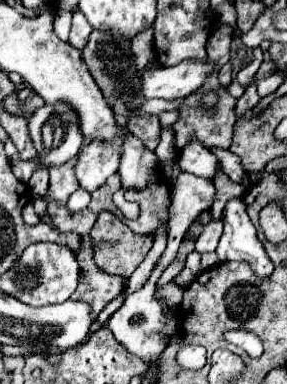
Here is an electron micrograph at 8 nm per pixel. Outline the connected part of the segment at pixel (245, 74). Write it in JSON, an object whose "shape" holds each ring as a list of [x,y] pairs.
{"shape":[[[259,46],[253,49],[253,56],[255,59],[253,59],[251,65],[243,67],[236,76],[237,81],[244,86],[251,83],[252,78],[263,62],[263,52]]]}

